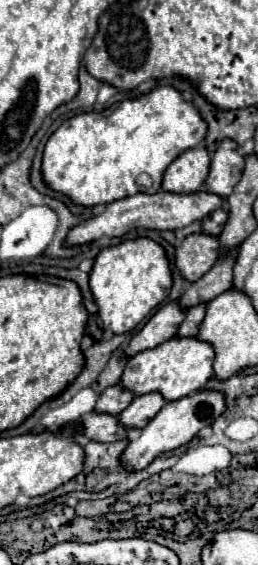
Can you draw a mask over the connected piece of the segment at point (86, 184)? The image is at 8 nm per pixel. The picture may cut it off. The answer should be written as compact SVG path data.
M167 84L101 112L83 112L65 120L45 144L41 172L45 184L67 194L75 204L109 204L139 192L159 192L167 166L181 152L199 146L205 136L207 122L199 108Z

